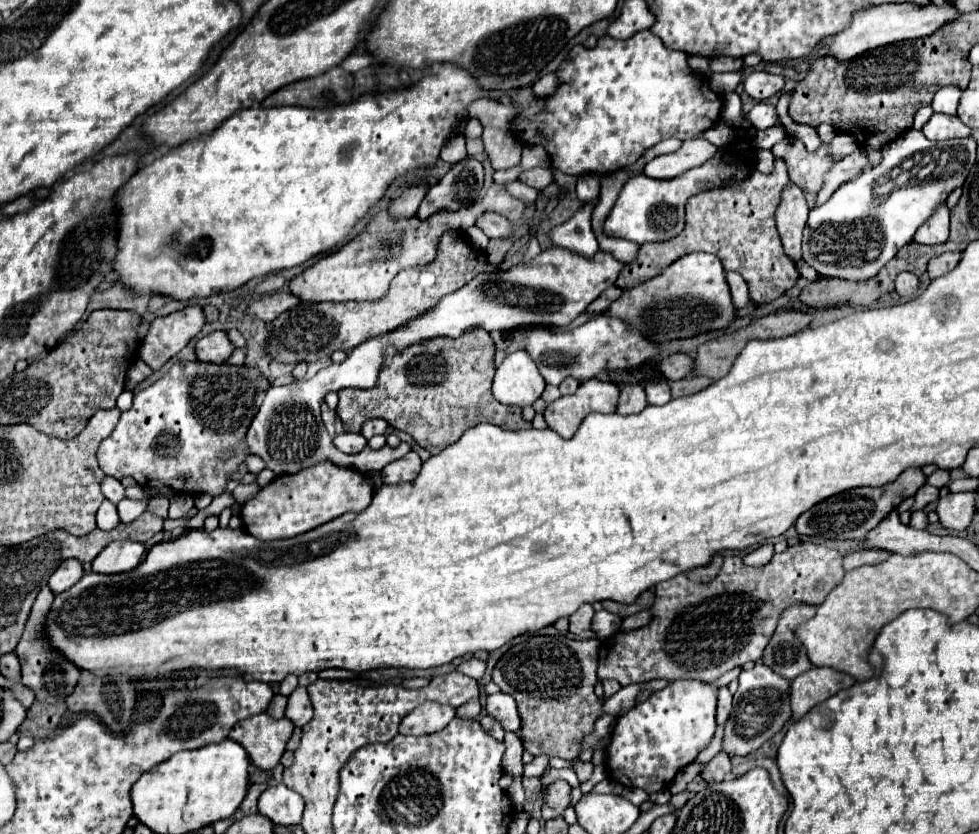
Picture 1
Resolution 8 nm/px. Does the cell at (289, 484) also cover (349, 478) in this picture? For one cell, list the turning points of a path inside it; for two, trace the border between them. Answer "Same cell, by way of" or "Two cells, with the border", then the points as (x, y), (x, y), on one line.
Same cell, by way of (330, 492)

